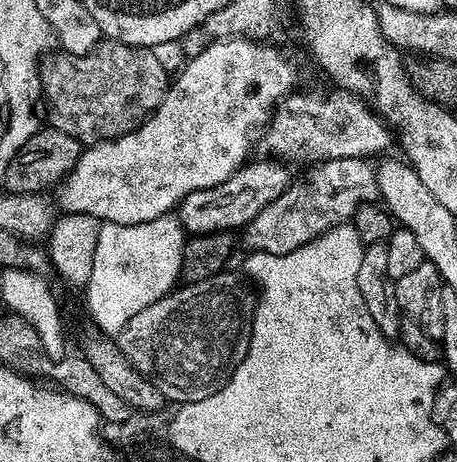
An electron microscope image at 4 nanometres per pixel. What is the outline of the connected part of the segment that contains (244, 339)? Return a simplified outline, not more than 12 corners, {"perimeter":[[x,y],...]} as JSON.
{"perimeter":[[228,274],[134,313],[118,346],[173,404],[246,357],[254,295]]}

